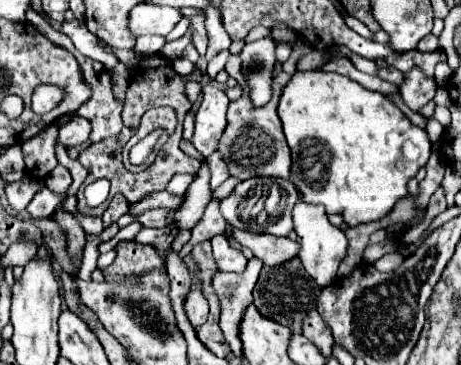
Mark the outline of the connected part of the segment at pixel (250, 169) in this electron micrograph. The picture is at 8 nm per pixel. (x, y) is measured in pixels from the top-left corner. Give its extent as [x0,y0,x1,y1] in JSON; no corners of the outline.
[218,55,292,181]

